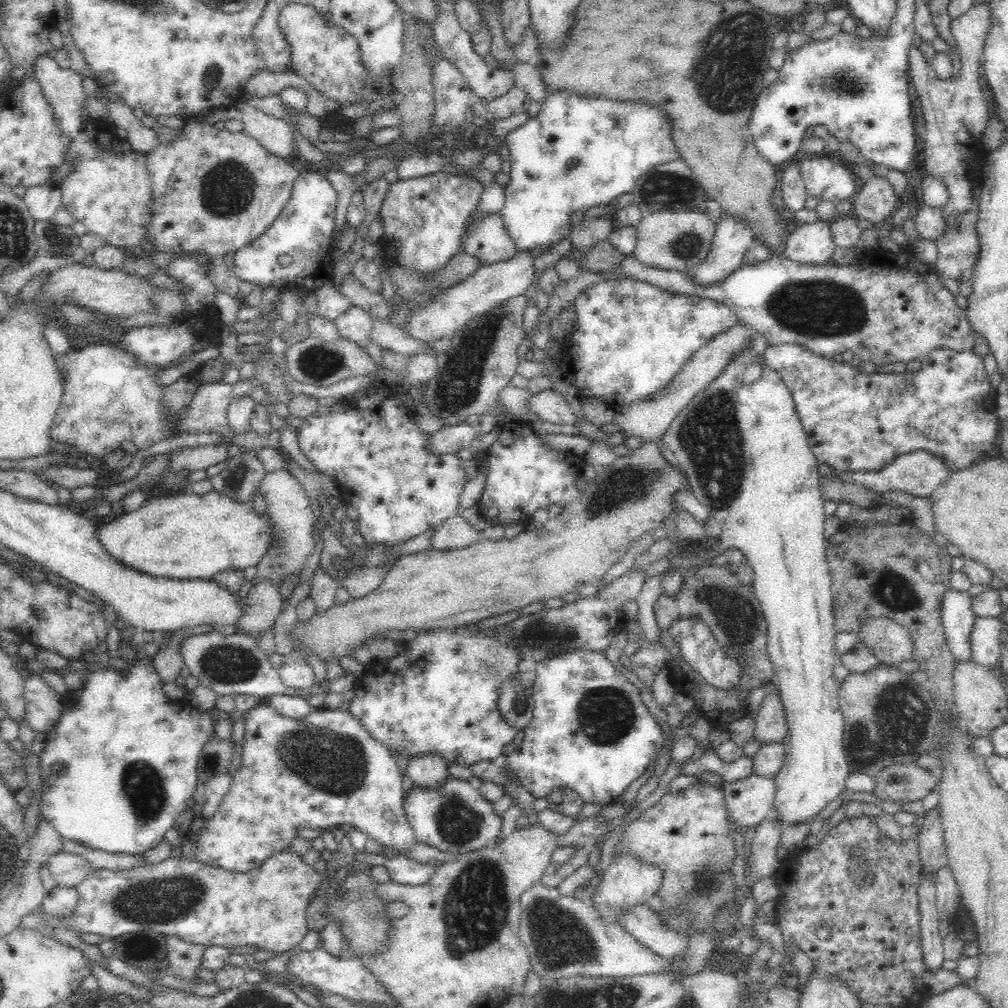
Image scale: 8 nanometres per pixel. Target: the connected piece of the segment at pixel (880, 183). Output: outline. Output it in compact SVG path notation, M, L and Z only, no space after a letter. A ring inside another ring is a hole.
M887 177L870 178L862 190L852 199L851 214L855 218L868 220L881 230L890 226L892 214L898 206L898 199Z

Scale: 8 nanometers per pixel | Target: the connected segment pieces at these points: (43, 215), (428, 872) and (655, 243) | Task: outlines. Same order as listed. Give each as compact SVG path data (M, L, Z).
M40 184L28 187L23 197L34 221L51 220L62 207L62 192L58 184Z
M402 854L386 856L384 867L392 881L400 884L424 884L432 878L434 867L420 863Z
M694 209L683 212L654 212L644 215L636 225L637 244L633 255L640 262L662 270L685 273L696 264L704 262L704 258L710 253L717 226L702 210Z

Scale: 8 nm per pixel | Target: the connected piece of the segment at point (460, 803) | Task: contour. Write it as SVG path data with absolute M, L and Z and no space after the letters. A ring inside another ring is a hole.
M452 775L447 776L446 784L438 790L414 786L403 800L403 809L418 842L454 854L464 854L494 843L503 819L494 813L492 803L486 801L467 781Z

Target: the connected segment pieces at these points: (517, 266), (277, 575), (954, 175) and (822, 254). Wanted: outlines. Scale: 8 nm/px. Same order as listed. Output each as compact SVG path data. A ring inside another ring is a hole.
M518 251L508 260L478 267L466 280L448 287L432 304L410 312L409 321L401 329L416 340L429 344L444 336L452 336L478 316L487 314L511 298L524 295L534 276L534 259L530 254L531 251Z
M284 469L267 472L257 492L265 498L267 514L271 516L273 535L266 554L255 566L256 577L269 580L280 587L286 576L294 576L304 568L306 559L312 554L316 542L321 540L321 532L316 531L317 517L310 509L306 491L290 472Z
M988 2L973 4L967 12L950 21L950 33L955 37L959 49L961 69L957 79L939 79L927 63L918 47L911 46L908 52L909 75L912 77L911 91L920 98L924 115L924 154L926 172L942 180L949 193L948 203L942 208L945 230L936 240L937 260L935 268L944 276L954 280L971 281L979 257L980 237L976 235L976 223L980 212L980 199L974 198L975 187L982 187L983 166L988 151L982 147L983 130L990 118L987 95L978 81L980 55L984 40L990 30L990 5Z
M818 219L802 222L787 236L783 256L800 264L826 264L832 262L835 243L832 239L832 221Z

